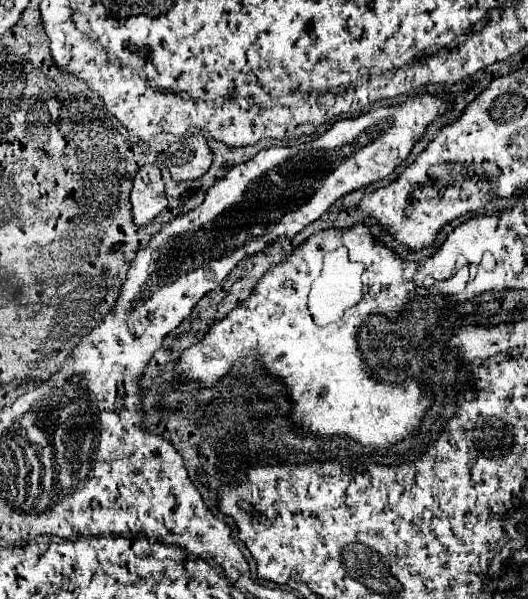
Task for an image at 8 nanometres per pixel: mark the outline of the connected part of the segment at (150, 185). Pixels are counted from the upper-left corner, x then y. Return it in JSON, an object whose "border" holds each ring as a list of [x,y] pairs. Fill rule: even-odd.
{"border":[[[146,164],[138,170],[138,174],[134,176],[134,188],[130,200],[132,200],[134,222],[140,228],[150,224],[152,218],[156,218],[166,208],[168,202],[158,164]]]}

